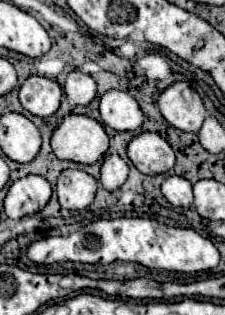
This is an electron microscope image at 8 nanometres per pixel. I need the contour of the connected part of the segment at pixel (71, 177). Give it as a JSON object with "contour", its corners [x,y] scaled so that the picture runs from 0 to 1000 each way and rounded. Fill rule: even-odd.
{"contour":[[[293,537],[249,581],[258,638],[284,663],[382,663],[427,619],[427,568],[364,537]]]}

